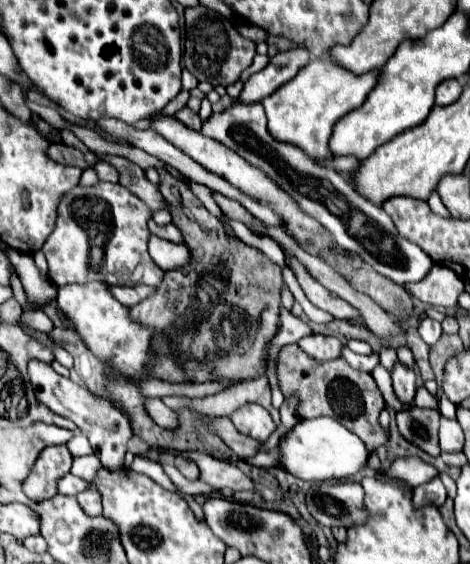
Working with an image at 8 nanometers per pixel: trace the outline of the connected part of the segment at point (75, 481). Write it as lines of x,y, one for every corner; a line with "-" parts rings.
68,473
68,477
60,479
60,483
58,483
58,491
62,495
76,495
76,493
86,491
86,489
88,489
88,483
78,479
78,477
74,477
74,475
70,475
70,473

